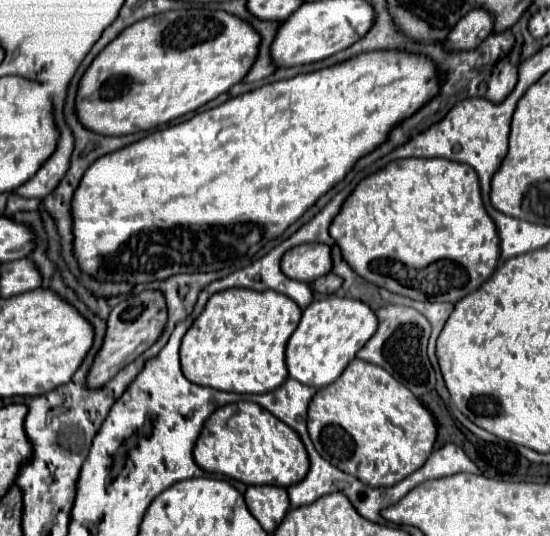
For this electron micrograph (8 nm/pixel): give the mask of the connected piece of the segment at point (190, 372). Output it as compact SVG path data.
M226 289L214 293L204 311L194 319L192 327L186 331L180 347L180 363L182 373L188 381L204 387L212 387L218 391L234 391L234 393L268 393L280 387L286 377L286 361L284 351L290 335L294 333L300 321L300 307L286 295L276 291L254 291L254 289Z

